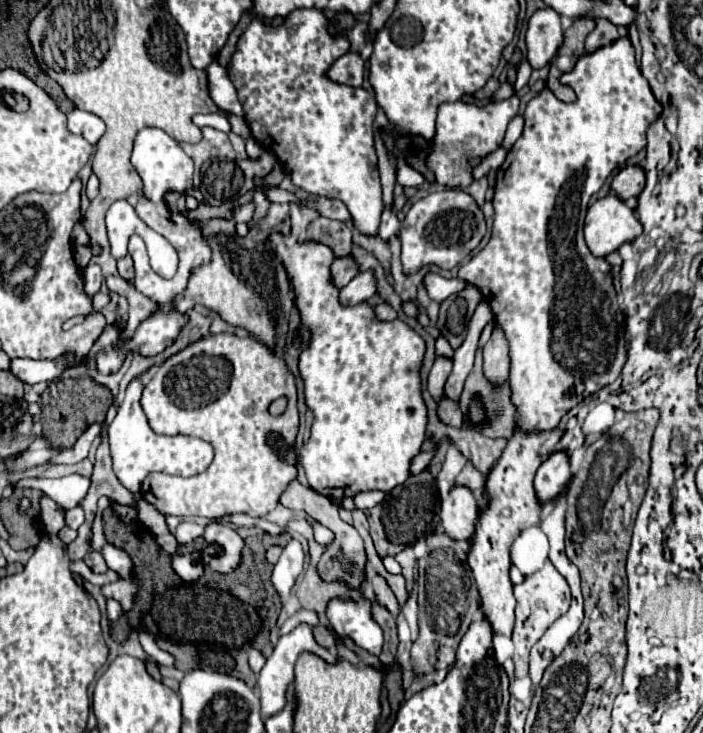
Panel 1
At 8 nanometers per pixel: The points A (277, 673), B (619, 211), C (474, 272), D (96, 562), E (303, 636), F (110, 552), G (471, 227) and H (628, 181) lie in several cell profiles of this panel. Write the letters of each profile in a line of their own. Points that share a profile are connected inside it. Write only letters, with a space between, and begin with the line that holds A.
A E
B
C
D
F
G
H

